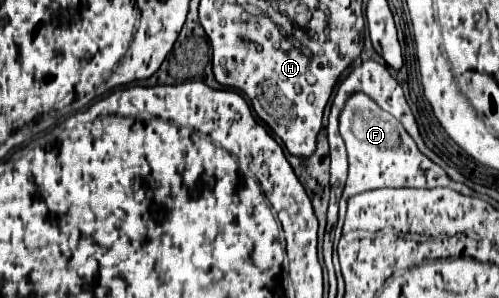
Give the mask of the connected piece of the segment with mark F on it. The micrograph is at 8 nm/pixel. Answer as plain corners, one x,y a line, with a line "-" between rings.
356,91
348,95
344,109
338,119
338,131
346,143
348,151
348,181
340,199
340,221
344,219
346,201
352,195
358,195
368,189
380,189
380,187
450,187
462,195
478,195
476,191
468,189
462,183
452,181
442,167
432,163
424,153
418,151
416,143
410,139
402,123
398,123
390,113
380,109
372,97
366,97
366,93

